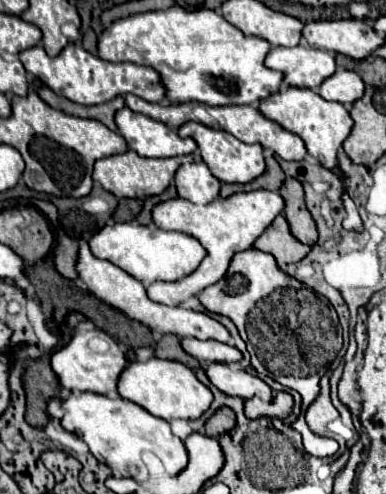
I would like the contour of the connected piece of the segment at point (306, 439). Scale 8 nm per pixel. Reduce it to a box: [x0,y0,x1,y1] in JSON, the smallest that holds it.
[297,430,337,458]

